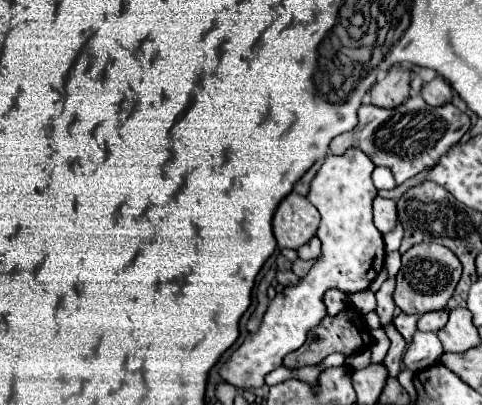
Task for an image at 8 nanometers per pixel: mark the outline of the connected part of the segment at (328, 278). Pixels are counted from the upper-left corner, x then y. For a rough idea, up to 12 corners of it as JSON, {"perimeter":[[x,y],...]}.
{"perimeter":[[327,155],[307,199],[321,255],[269,301],[219,367],[237,389],[305,343],[323,295],[369,289],[385,263],[373,225],[375,165]]}

